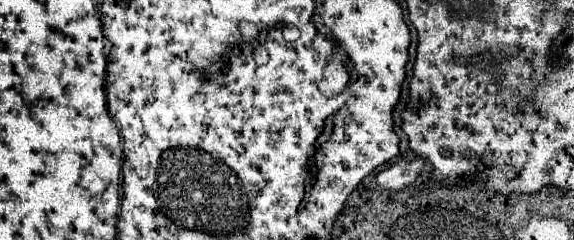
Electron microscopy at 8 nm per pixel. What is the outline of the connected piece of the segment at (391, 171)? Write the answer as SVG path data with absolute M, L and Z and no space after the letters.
M412 159L412 161L398 161L392 163L390 167L386 167L384 171L378 173L378 185L382 189L390 189L390 191L400 191L404 187L408 187L410 183L414 183L414 179L420 175L424 167L422 159Z

